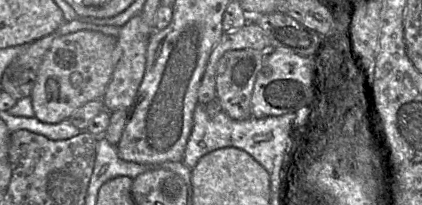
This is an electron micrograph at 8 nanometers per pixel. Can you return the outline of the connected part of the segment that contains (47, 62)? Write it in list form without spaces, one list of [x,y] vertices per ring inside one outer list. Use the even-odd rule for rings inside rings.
[[[91,30],[57,36],[42,58],[30,94],[35,117],[42,123],[56,124],[87,102],[102,99],[119,58],[117,37]],[[74,73],[82,76],[80,83],[71,81]]]

